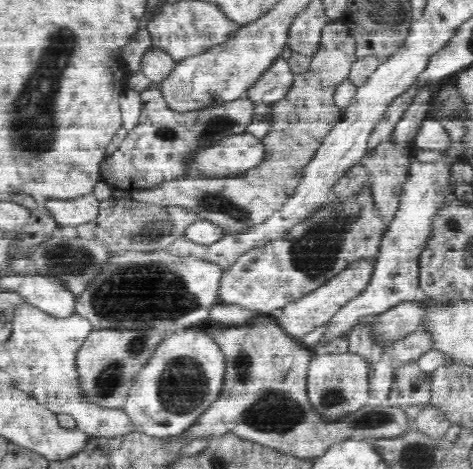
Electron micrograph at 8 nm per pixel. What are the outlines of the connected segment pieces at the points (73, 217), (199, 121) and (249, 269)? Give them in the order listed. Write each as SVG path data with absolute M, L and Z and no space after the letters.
M93 193L75 199L48 198L45 205L60 227L77 227L92 222L100 212L100 200Z
M151 84L139 93L142 108L138 124L128 131L116 152L108 153L100 164L102 180L120 190L151 189L182 177L204 177L201 170L193 168L193 158L227 136L246 132L258 118L254 114L258 102L247 96L218 106L176 112L167 105L157 84Z
M366 187L354 201L343 205L330 203L316 216L295 226L286 240L278 240L240 256L220 278L217 303L269 315L326 284L353 260L374 257L379 253L382 236L382 223L376 216Z

